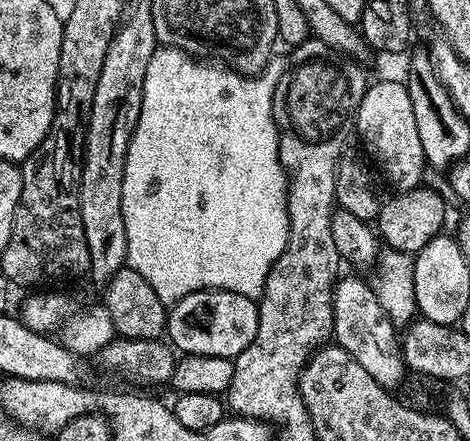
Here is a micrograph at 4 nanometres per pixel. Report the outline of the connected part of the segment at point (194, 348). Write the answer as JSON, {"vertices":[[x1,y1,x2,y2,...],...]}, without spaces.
{"vertices":[[205,288,191,292,168,312,166,336,177,353,189,356,226,356,234,358,254,342,258,334,257,301,242,294,227,292,221,288]]}

